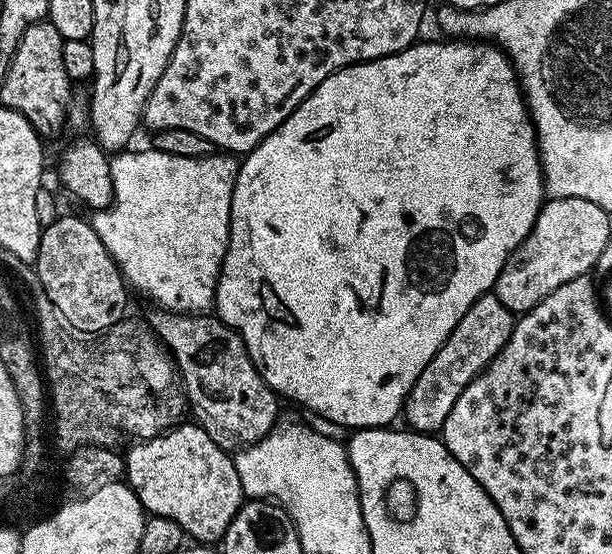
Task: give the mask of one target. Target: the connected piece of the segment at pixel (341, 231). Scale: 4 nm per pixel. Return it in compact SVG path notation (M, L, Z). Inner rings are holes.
M415 41L395 55L369 59L366 63L352 63L349 67L341 67L339 71L320 81L320 85L308 96L294 112L284 120L281 125L268 137L264 137L254 148L241 160L236 185L232 193L232 213L230 214L230 240L226 256L222 262L222 276L218 279L216 293L214 294L213 310L217 318L227 323L229 327L241 335L244 345L248 349L250 359L254 367L264 377L266 384L274 391L274 394L283 400L291 399L299 403L306 411L320 413L320 417L328 417L328 421L336 421L336 425L347 429L359 427L389 427L395 421L394 418L403 414L406 398L424 365L432 361L432 357L448 341L452 329L468 313L468 309L481 295L487 294L493 288L498 274L504 269L508 257L528 237L533 230L534 222L542 212L544 202L544 188L542 186L542 162L538 156L538 135L534 131L534 121L530 117L530 111L526 108L526 101L522 97L522 84L518 81L518 75L510 63L510 58L500 47L494 46L489 41L442 41L446 43L422 43Z

